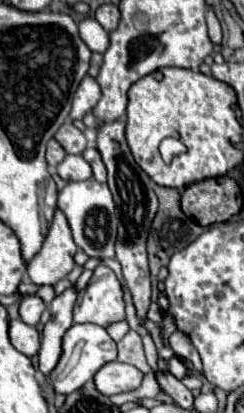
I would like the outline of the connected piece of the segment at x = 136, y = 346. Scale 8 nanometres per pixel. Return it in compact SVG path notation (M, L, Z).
M130 330L120 342L118 342L118 362L126 362L136 366L140 372L150 372L150 366L146 362L144 356L144 348L142 348L142 338L138 336L138 332Z

